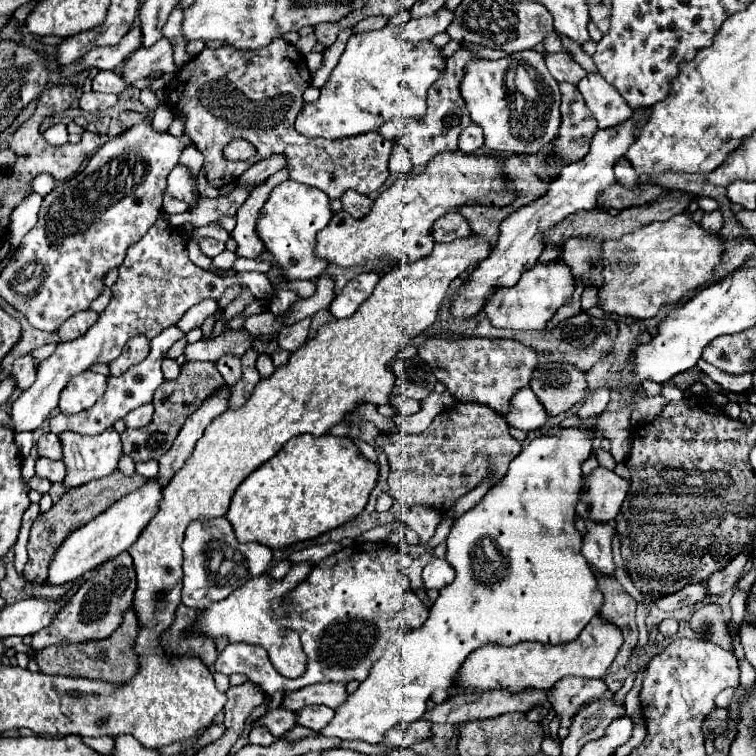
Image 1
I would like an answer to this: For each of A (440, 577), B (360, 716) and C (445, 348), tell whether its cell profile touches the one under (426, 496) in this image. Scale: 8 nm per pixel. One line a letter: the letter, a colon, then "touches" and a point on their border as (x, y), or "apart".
A: apart
B: touches (508, 466)
C: touches (483, 406)

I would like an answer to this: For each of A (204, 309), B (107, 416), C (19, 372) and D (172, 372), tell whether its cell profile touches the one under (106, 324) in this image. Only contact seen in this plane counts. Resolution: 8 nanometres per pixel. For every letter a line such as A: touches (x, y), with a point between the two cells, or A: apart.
A: touches (194, 306)
B: touches (161, 331)
C: touches (34, 380)
D: apart

